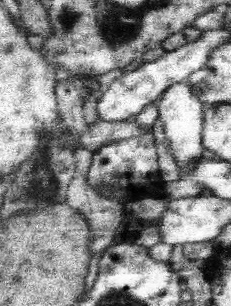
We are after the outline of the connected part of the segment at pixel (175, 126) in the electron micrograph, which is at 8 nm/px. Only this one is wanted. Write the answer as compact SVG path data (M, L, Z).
M187 79L170 83L159 94L157 109L159 119L164 126L164 136L168 142L168 154L176 166L176 174L180 180L192 179L195 171L205 162L203 144L204 101L194 93L192 83Z

